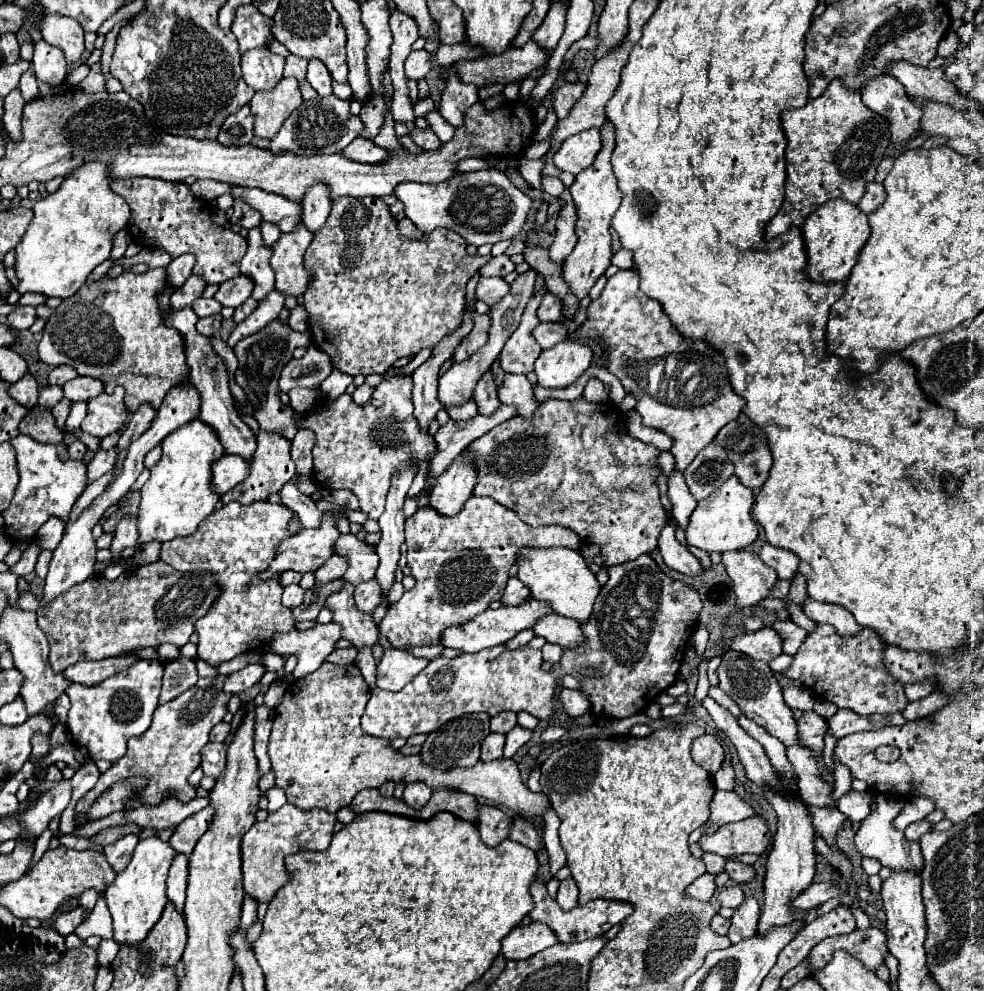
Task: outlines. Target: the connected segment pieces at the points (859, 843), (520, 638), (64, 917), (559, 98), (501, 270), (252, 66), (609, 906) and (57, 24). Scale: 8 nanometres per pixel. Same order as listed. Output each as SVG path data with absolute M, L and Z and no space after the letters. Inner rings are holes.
M878 796L878 808L860 822L860 828L858 828L856 836L854 836L854 844L856 844L856 850L862 856L876 858L876 860L882 862L882 866L886 866L886 868L890 868L894 872L922 874L922 870L924 870L924 856L920 852L918 842L908 842L902 832L892 828L892 820L898 816L902 806L904 806L902 800Z
M524 630L524 632L516 634L512 640L508 640L504 646L510 648L510 650L514 650L514 648L520 648L520 646L526 646L532 638L534 638L534 632L532 630Z
M82 906L74 908L72 912L66 912L66 914L60 914L56 918L56 922L52 922L52 926L60 932L60 934L72 934L82 922L86 920L86 910Z
M566 82L554 92L554 108L558 118L566 118L572 112L574 104L582 98L586 90L586 82Z
M502 254L502 256L492 258L486 266L482 266L480 276L506 276L506 274L514 272L514 268L516 266L512 264L512 260L506 254Z
M268 48L250 50L242 56L242 74L248 86L256 92L272 90L282 80L284 58L272 54Z
M540 878L532 884L532 898L534 898L534 908L532 908L532 912L530 912L530 918L548 924L548 926L556 932L556 936L558 936L560 942L582 942L582 940L590 940L590 938L602 936L602 934L606 934L614 924L626 920L626 918L632 914L632 910L634 910L632 904L620 902L620 900L592 900L592 902L584 904L584 906L578 906L578 908L574 908L574 910L570 910L570 912L564 912L564 910L556 904L556 900L552 900L552 898L548 896L546 886L544 886L544 882L542 882Z
M44 16L42 38L48 44L52 44L64 52L68 66L76 64L84 54L84 30L74 18Z

